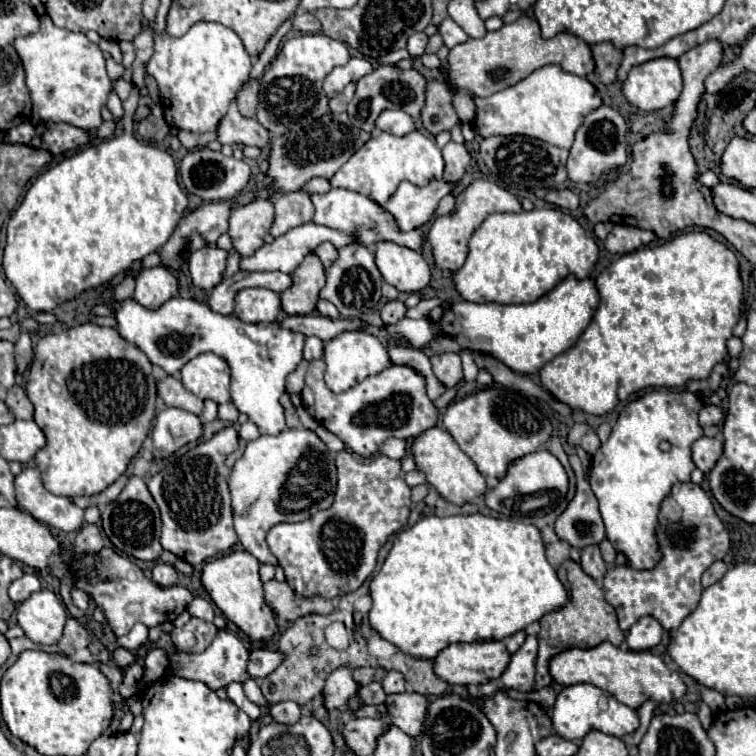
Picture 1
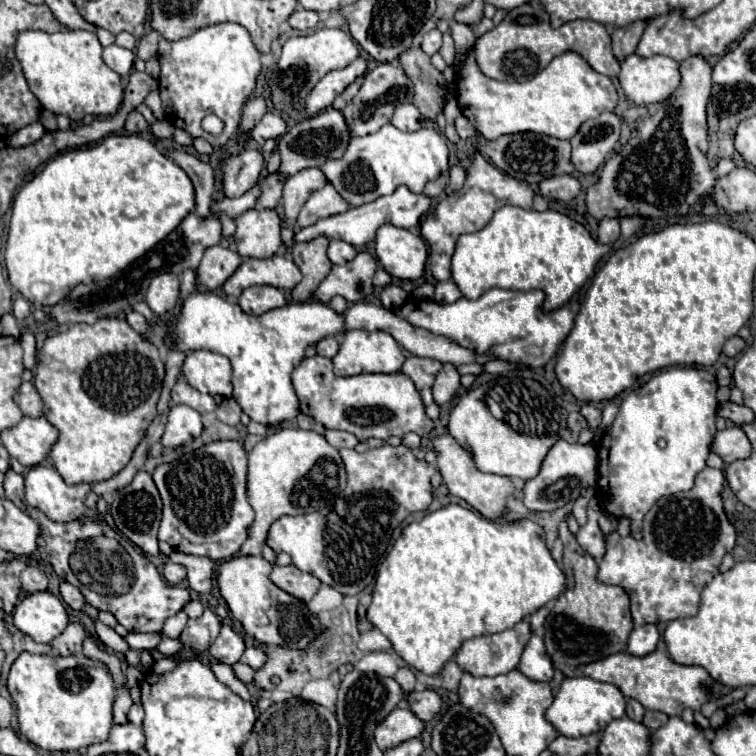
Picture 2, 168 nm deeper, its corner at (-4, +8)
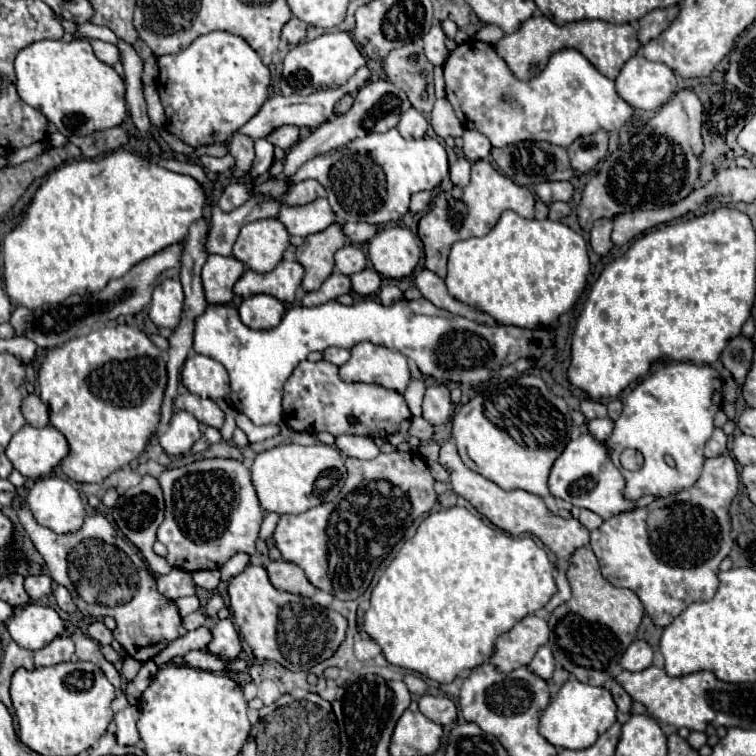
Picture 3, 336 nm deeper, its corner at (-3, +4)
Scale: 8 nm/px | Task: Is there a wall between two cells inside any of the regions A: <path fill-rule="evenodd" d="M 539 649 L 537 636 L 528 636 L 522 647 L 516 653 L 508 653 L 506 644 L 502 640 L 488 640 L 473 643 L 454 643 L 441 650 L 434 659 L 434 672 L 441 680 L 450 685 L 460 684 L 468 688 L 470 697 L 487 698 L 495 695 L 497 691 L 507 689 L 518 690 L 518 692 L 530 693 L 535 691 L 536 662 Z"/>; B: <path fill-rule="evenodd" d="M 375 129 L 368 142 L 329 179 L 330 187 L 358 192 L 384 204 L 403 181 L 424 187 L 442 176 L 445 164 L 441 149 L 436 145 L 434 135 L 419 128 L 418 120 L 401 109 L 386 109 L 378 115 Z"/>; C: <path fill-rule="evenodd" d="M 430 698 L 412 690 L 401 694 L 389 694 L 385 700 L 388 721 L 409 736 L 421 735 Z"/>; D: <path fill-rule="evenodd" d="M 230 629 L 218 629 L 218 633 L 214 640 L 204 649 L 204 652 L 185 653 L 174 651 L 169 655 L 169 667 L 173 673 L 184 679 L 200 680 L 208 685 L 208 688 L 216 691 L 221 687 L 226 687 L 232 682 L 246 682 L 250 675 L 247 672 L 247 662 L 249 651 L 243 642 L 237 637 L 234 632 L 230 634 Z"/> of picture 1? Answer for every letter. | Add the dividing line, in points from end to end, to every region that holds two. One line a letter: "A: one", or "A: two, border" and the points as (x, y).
A: two, border (511, 655), (504, 671), (496, 679), (488, 680), (485, 683), (471, 684), (467, 687)
B: two, border (418, 128), (401, 136), (387, 131), (376, 131)
C: one
D: one

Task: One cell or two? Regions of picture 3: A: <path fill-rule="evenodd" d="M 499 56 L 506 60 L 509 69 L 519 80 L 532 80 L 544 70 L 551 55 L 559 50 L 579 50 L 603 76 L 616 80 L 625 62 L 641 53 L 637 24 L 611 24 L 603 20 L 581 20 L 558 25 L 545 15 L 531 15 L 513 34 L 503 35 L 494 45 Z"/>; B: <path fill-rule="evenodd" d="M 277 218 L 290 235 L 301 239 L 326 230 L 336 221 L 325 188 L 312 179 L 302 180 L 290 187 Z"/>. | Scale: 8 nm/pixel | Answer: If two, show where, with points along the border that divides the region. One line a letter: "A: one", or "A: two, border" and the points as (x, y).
A: one
B: two, border (326, 198), (319, 197), (300, 205), (290, 205), (283, 202)

